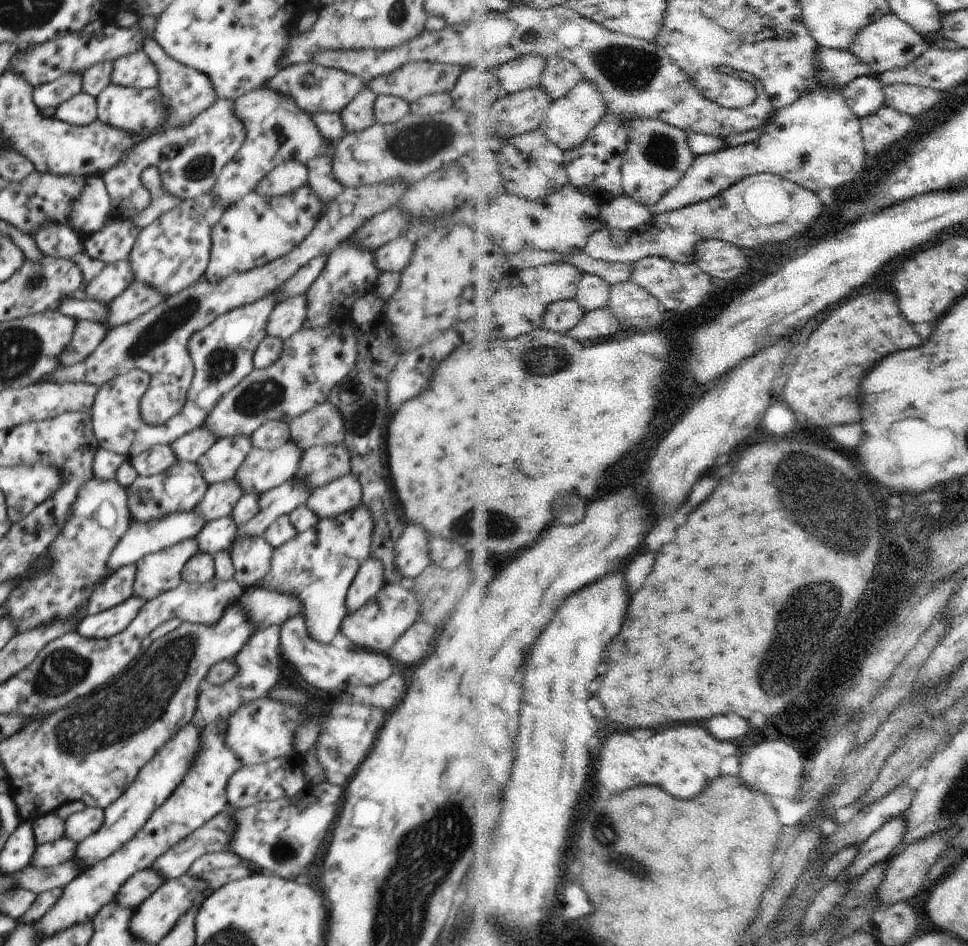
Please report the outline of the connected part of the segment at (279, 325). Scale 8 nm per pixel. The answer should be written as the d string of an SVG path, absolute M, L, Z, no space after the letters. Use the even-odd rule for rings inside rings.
M306 293L277 303L274 310L270 312L270 318L266 324L266 336L288 340L290 336L294 336L302 329L306 312L308 312Z

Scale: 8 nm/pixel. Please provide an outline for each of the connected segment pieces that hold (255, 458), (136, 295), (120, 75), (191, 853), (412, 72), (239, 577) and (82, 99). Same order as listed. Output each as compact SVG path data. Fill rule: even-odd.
M290 441L284 444L284 446L279 446L271 451L252 447L249 455L246 456L244 462L240 464L240 468L234 474L234 480L240 484L242 494L254 492L254 494L261 495L263 492L276 488L287 480L292 479L296 475L296 472L298 472L298 468L300 468L302 454L303 450L300 450L294 442Z
M135 280L120 296L108 303L104 326L109 330L120 324L126 324L147 310L156 308L167 298L166 294L160 294L158 288Z
M144 51L131 52L114 60L111 82L138 89L158 85L157 70Z
M234 806L222 810L202 828L197 828L190 836L158 856L150 868L162 874L162 878L167 881L186 874L190 865L204 854L230 851L236 832L236 820L232 818L232 814L237 810Z
M410 62L390 74L376 76L367 87L377 95L394 95L406 102L416 102L418 98L430 95L446 67L440 63Z
M244 536L233 544L231 557L235 568L234 579L245 590L258 588L256 584L270 572L273 546L264 537L252 536Z
M84 92L64 101L55 112L55 117L68 124L83 127L97 119L97 102Z

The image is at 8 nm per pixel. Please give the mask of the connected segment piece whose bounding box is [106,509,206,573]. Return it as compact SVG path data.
M194 509L190 510L190 512L180 512L180 514L168 514L160 522L132 522L126 534L116 544L116 548L112 550L106 566L112 573L116 572L118 568L122 568L122 566L135 565L140 558L144 558L148 554L160 552L160 550L164 550L168 546L182 542L182 540L194 539L194 536L202 530L205 524L206 520Z

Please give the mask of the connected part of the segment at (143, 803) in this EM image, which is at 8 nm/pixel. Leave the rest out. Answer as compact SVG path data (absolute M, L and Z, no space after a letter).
M188 724L158 750L158 754L146 764L146 768L142 768L140 776L136 776L130 788L127 788L116 802L104 809L104 824L94 834L76 844L76 854L72 860L76 860L78 866L82 862L86 868L92 868L100 860L108 858L122 848L126 841L132 840L152 816L152 812L158 810L170 798L170 794L182 784L184 776L188 774L188 770L196 760L196 754L202 750L200 736L202 736L202 728L198 728L196 724Z

